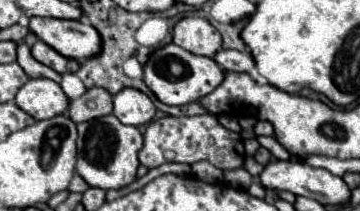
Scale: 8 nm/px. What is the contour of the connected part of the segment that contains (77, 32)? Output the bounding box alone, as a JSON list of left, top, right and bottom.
[30,17,102,61]

